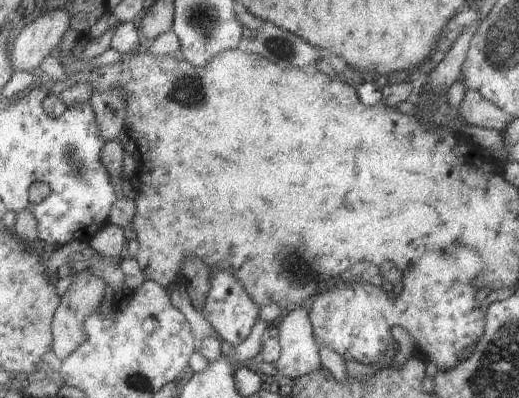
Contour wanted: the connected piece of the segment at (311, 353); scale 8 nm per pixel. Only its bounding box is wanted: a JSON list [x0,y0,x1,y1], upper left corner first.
[274,304,323,380]

